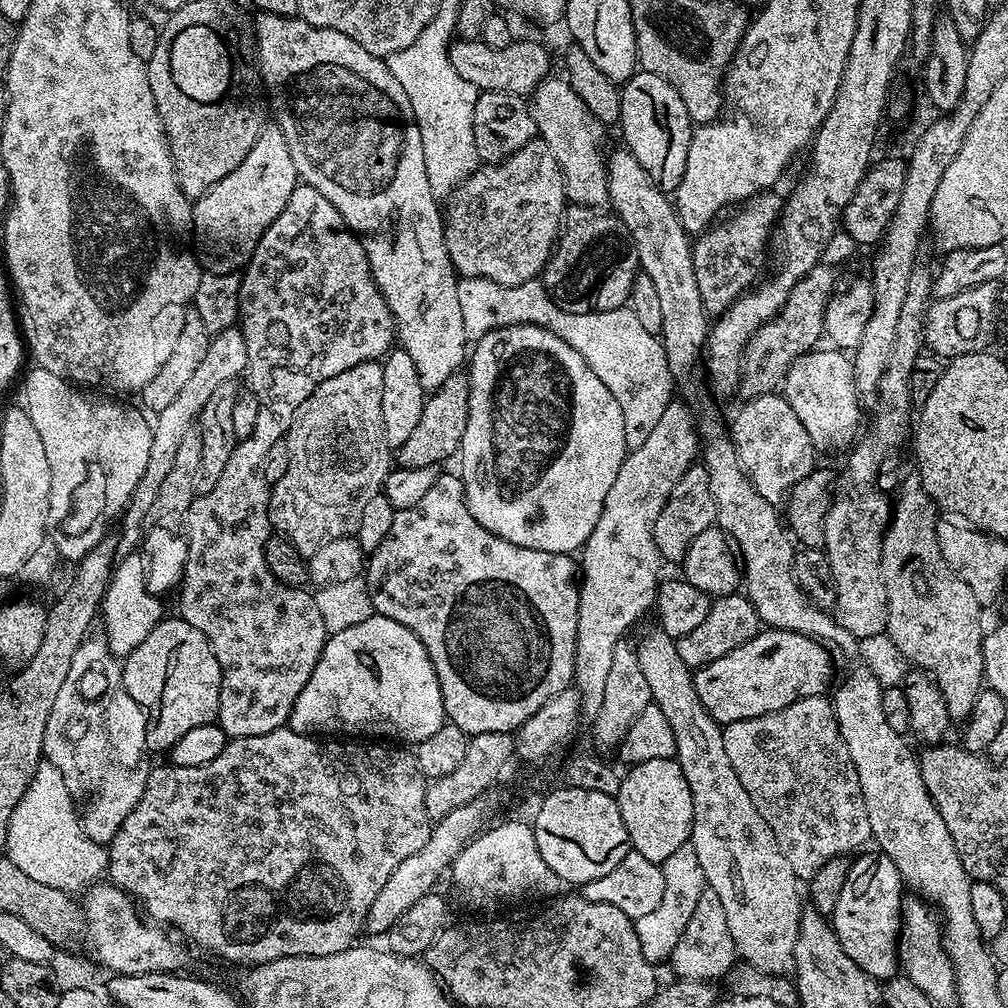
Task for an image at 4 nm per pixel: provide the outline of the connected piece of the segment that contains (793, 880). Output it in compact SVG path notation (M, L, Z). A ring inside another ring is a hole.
M652 626L638 643L636 657L638 664L642 666L642 674L646 677L646 686L650 686L652 703L661 708L674 732L677 743L674 759L682 766L682 774L686 774L686 786L690 786L690 798L694 802L690 843L694 854L698 854L698 866L702 866L705 885L711 892L718 894L718 902L722 902L726 926L730 926L730 938L734 938L736 955L743 963L766 974L788 976L796 966L794 948L798 942L802 911L801 881L794 870L790 870L790 862L786 862L786 854L782 854L778 838L774 838L774 830L766 826L762 814L758 814L758 806L750 802L750 794L746 794L738 774L734 774L734 766L730 766L730 758L726 758L721 725L702 706L698 690L694 690L693 669L682 662L676 640L666 635L659 626Z

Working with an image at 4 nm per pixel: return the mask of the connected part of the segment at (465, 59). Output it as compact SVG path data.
M453 39L448 45L450 66L463 80L470 82L480 92L509 92L515 96L531 97L542 81L549 79L552 56L536 40L513 39L510 46L486 46L484 40Z

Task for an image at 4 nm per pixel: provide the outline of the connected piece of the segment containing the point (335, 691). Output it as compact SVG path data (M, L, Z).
M373 614L366 622L358 622L358 626L346 626L346 630L331 633L324 641L318 666L314 666L310 682L302 686L302 694L298 694L294 702L287 727L303 736L335 734L340 738L387 738L404 746L415 746L430 738L430 734L436 733L445 722L442 690L430 654L426 654L426 646L422 646L402 622Z

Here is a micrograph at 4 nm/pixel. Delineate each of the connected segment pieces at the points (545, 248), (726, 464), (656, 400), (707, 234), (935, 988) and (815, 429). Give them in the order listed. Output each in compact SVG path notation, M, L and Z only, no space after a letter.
M532 140L500 164L484 164L452 191L444 216L444 241L452 264L461 277L489 279L502 286L514 287L537 279L552 256L560 235L566 197L564 175L544 141Z
M708 404L702 405L700 412L698 408L698 435L702 441L702 467L710 474L710 494L714 494L716 503L716 524L728 535L738 553L738 560L742 565L742 588L748 601L754 606L761 625L806 634L832 650L850 647L851 644L854 644L854 637L850 634L850 630L840 625L831 611L820 609L800 588L795 578L794 566L797 549L792 548L793 537L782 523L781 517L780 520L776 517L777 509L766 502L762 494L758 494L758 490L754 490L754 486L748 481L748 475L740 465L729 425L723 424L719 414Z
M628 306L571 317L568 328L572 328L572 336L563 343L586 358L587 365L602 379L622 409L629 451L642 446L674 396L674 381L663 341L645 330Z
M769 190L751 196L728 214L733 216L725 215L695 237L692 246L694 278L698 278L698 294L702 294L704 310L709 317L715 318L728 311L761 279L760 267L769 263L768 239L771 236L773 239L782 211L781 197L776 194Z
M916 894L903 897L900 909L900 935L896 941L896 954L903 975L926 998L930 998L938 1006L956 1004L956 971L948 957L944 943L944 929L938 919L938 912L929 901Z
M840 350L820 351L807 352L793 362L784 376L782 395L790 402L790 406L794 406L794 414L798 414L802 426L806 426L806 434L810 434L810 442L817 453L824 454L836 452L839 448L847 449L857 439L861 431L862 401L856 393L853 361L849 357L847 360L844 357L847 355Z

